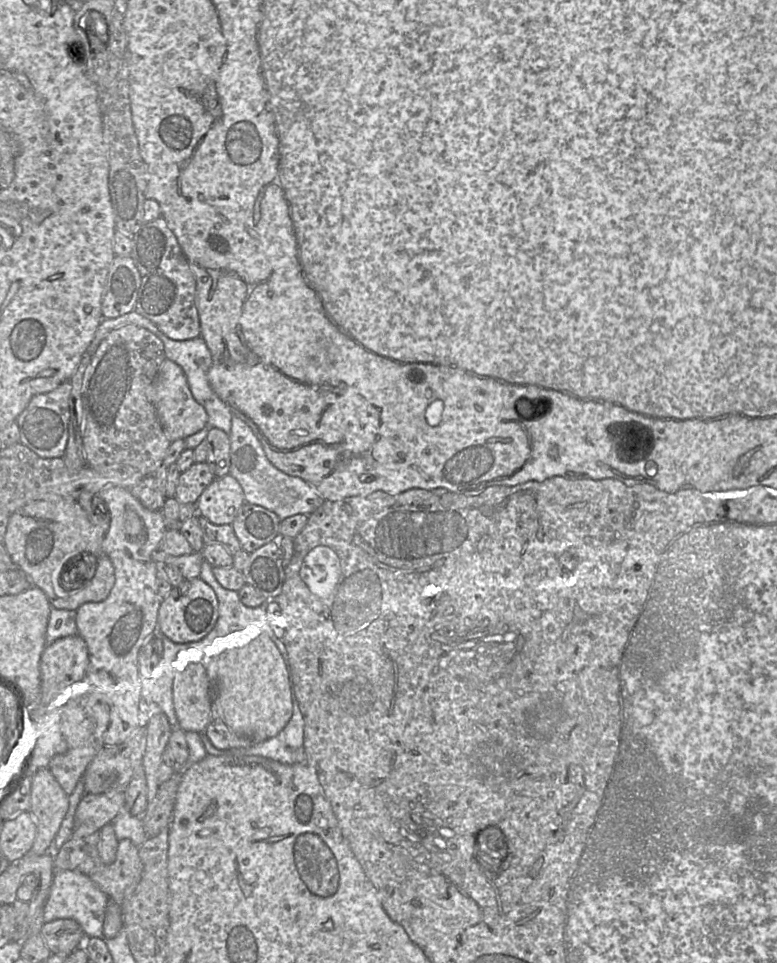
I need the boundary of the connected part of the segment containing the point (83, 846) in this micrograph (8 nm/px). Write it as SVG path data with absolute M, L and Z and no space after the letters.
M99 832L89 836L72 836L54 853L55 871L72 870L88 876L104 892L110 900L122 904L128 890L131 890L140 880L141 861L138 855L138 847L130 840L124 839L118 842L116 859L111 864L104 863L98 851Z

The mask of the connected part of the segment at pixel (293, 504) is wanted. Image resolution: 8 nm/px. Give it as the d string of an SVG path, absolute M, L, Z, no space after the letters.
M237 416L232 417L230 439L230 471L241 485L245 504L263 507L275 513L281 521L297 515L311 515L325 502L322 496L304 480L287 475L275 468L267 459L264 449L250 429L250 427Z

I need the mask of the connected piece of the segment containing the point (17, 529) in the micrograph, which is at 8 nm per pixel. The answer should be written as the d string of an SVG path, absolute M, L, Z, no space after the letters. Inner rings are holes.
M35 500L9 516L3 544L15 565L27 574L32 586L45 593L52 608L76 611L85 603L105 600L115 584L114 567L102 553L104 534L105 531L92 524L88 514L74 500ZM92 556L97 558L97 565L90 580L83 583L81 579L69 582L61 579L68 562L73 558L83 561L88 572ZM79 585L84 586L75 588Z

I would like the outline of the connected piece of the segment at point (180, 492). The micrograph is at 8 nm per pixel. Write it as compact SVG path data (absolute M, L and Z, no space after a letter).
M194 463L181 473L174 499L180 504L196 504L215 476L207 463Z

